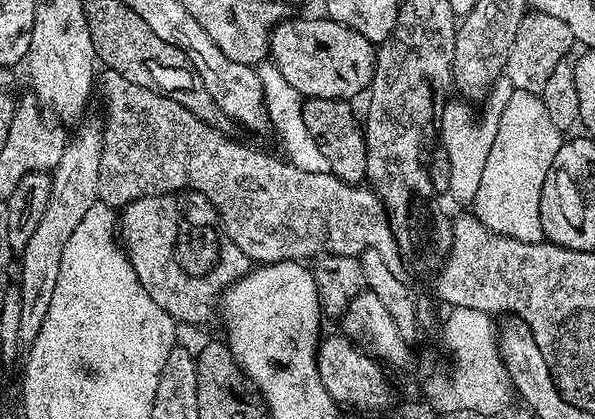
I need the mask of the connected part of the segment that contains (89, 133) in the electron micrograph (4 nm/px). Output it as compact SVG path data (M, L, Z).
M86 118L78 122L77 139L70 138L63 149L63 157L59 157L59 165L52 169L51 198L47 201L47 210L39 220L31 241L27 241L27 249L20 252L21 279L19 286L22 295L22 312L20 314L19 337L22 344L28 345L39 337L39 329L43 325L43 317L47 317L47 308L51 305L51 293L55 293L55 281L59 281L59 261L63 261L63 248L71 238L71 233L83 221L87 209L99 200L99 161L103 149L103 127L100 122Z

